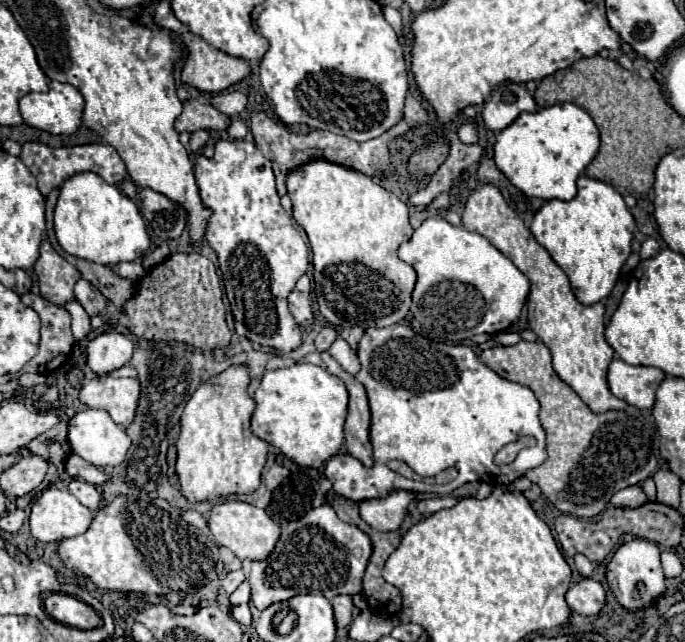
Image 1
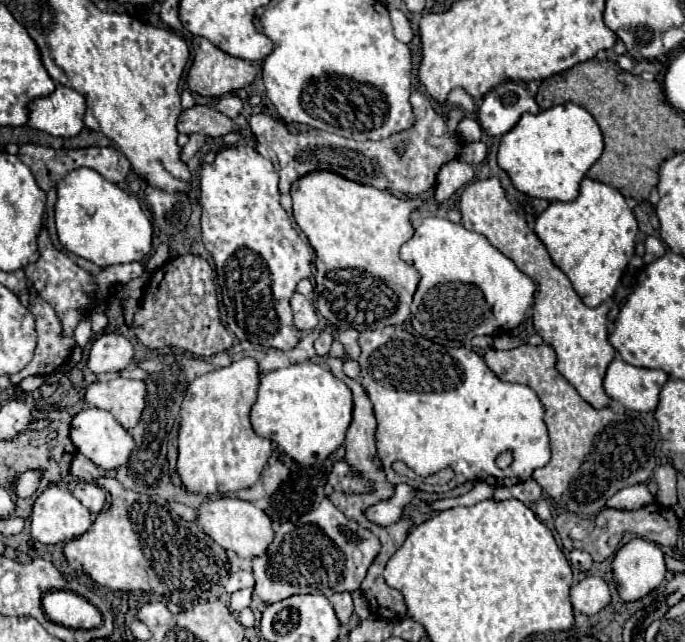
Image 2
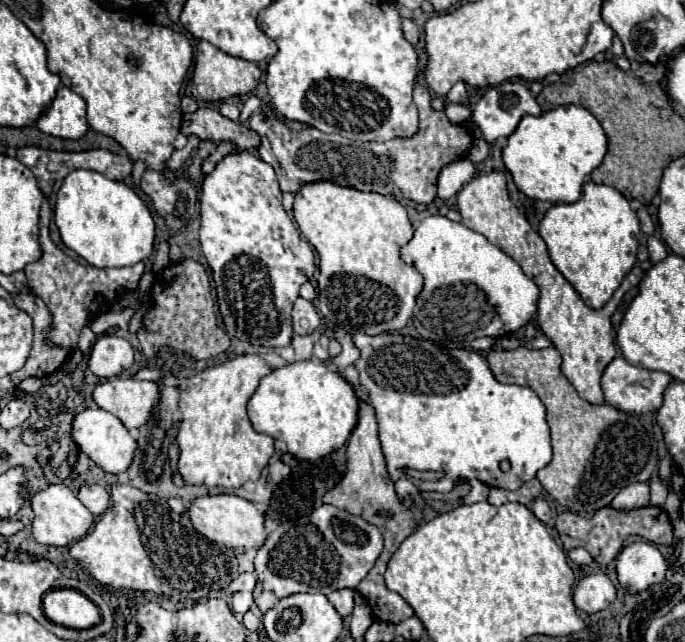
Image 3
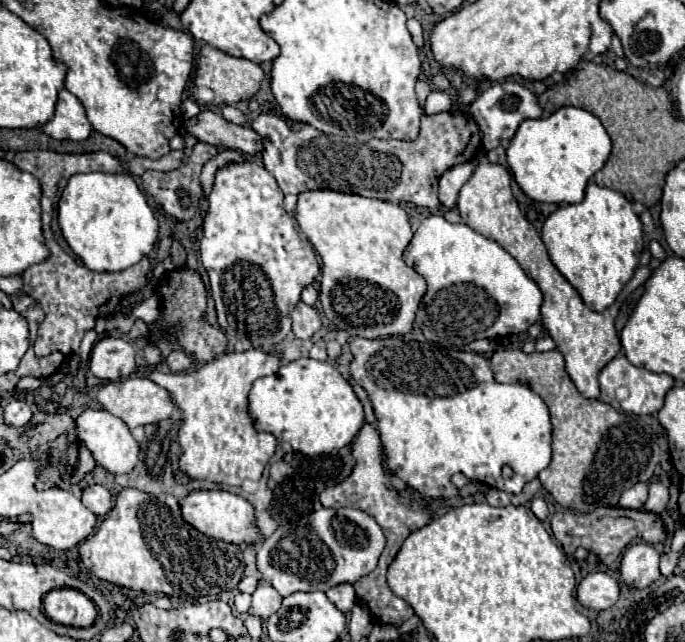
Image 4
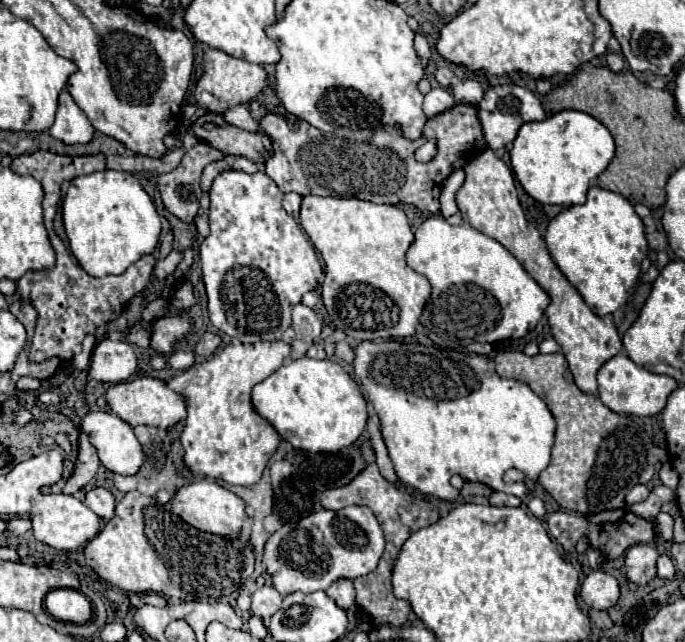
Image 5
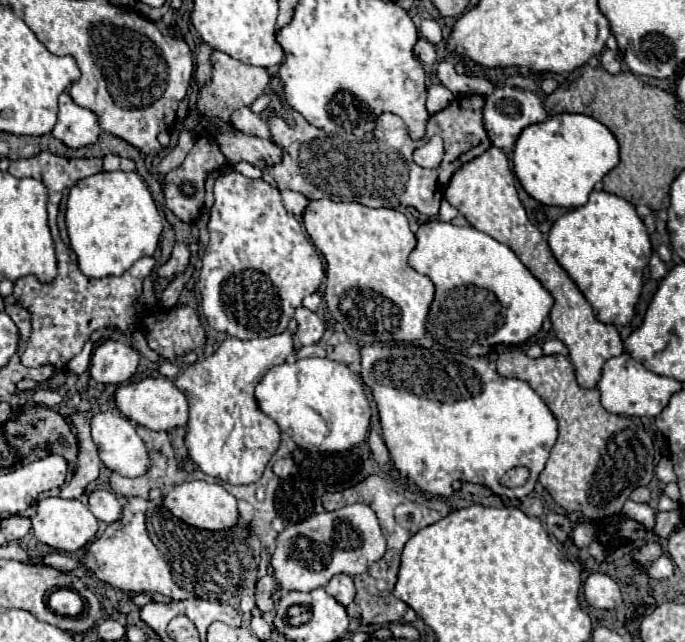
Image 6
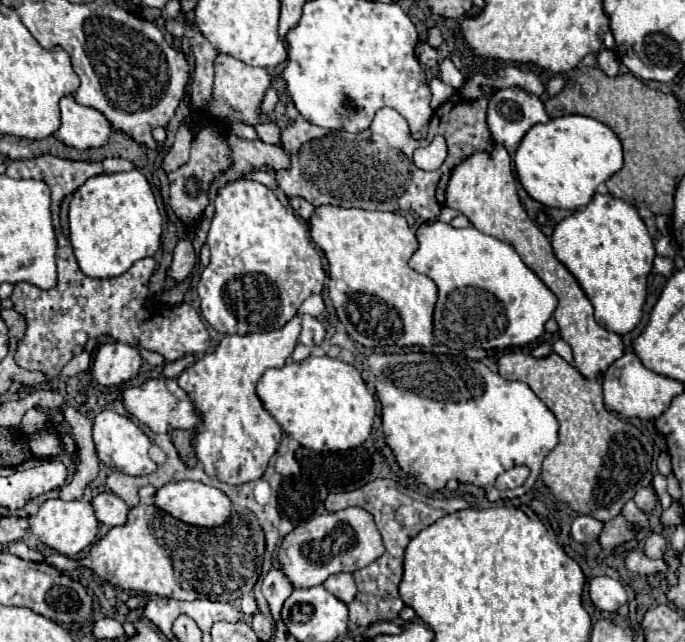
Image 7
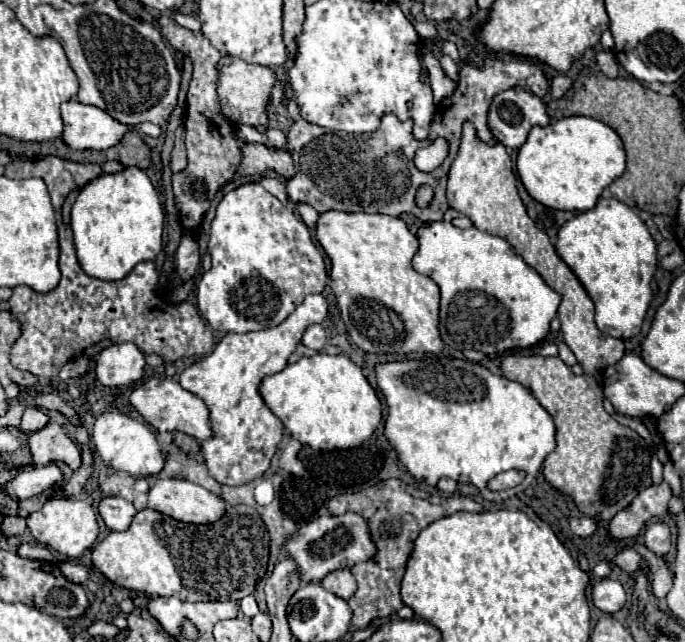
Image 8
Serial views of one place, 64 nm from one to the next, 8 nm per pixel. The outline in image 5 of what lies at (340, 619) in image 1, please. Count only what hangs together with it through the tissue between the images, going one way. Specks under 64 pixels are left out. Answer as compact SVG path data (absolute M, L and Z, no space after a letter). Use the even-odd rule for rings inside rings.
M340 578L340 580L336 580L328 590L326 590L326 594L340 606L340 608L344 608L344 610L348 610L352 604L354 604L354 584L352 584L352 580L348 580L348 578Z

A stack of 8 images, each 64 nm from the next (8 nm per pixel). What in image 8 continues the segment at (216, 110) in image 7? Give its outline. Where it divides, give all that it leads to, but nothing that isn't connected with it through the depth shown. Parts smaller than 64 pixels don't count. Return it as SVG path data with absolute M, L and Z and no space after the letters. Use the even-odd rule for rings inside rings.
M224 56L220 60L220 84L218 84L218 96L220 96L220 108L222 112L238 122L248 126L268 124L268 106L270 106L270 92L276 84L276 74L266 66L248 64L234 56Z

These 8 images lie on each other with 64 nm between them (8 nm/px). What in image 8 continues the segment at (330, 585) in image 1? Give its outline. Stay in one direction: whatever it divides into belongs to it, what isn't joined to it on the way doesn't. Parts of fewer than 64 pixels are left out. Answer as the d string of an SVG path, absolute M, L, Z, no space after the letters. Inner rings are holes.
M352 512L344 516L320 516L308 524L302 524L298 532L286 542L286 550L300 564L302 580L308 582L322 580L328 572L364 562L376 552L376 548L372 548L364 520L360 520L360 516Z

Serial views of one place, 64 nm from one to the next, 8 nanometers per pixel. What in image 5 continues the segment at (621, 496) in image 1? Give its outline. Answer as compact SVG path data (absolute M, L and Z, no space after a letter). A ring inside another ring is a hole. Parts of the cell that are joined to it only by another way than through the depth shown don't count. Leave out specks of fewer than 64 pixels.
M636 484L630 492L628 492L628 496L626 496L626 502L628 504L634 504L634 502L642 502L642 500L646 500L648 498L648 490L646 490L646 486L644 484Z

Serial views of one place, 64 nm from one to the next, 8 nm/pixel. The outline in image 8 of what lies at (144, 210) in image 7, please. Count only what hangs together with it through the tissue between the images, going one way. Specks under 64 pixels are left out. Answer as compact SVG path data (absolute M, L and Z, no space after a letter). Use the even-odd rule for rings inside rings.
M130 166L116 174L102 174L80 190L70 228L82 270L100 280L122 280L136 264L156 260L162 252L164 210L146 172Z

